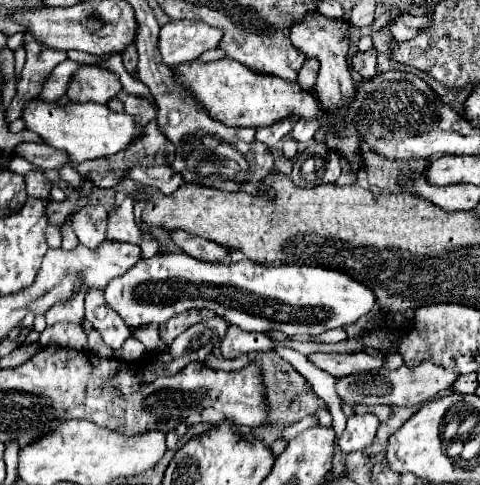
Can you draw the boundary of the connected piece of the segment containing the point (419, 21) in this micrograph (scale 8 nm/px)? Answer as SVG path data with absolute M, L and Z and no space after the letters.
M401 13L389 21L389 29L397 41L409 41L423 25L427 25L427 17L413 17L409 13Z

